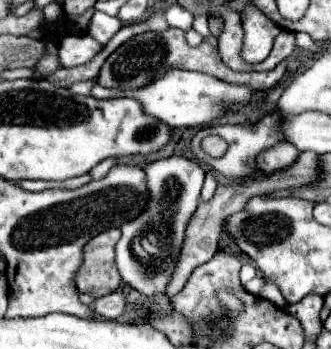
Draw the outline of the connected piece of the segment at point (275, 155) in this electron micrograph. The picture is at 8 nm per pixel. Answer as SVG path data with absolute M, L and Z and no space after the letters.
M282 142L258 156L258 170L262 170L266 176L276 174L292 166L292 162L296 162L298 156L300 150L296 150L296 146L292 146L290 142Z

